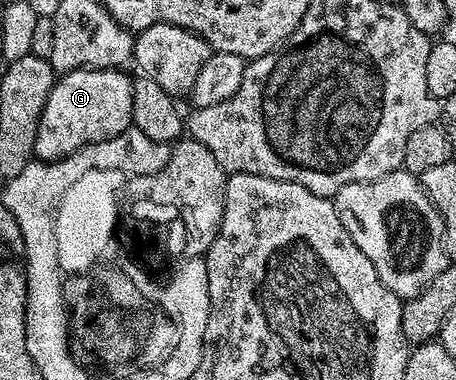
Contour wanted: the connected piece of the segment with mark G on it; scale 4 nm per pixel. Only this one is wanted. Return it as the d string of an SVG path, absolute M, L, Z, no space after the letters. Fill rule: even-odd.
M121 69L104 71L72 71L60 76L54 82L51 93L47 97L47 105L43 105L43 117L39 117L39 133L35 133L34 156L41 161L65 159L84 147L95 145L99 141L111 141L111 137L119 137L132 124L133 82L125 76Z

